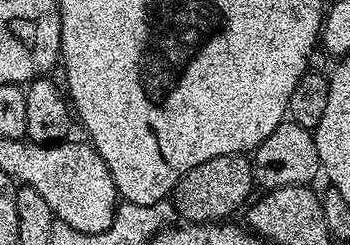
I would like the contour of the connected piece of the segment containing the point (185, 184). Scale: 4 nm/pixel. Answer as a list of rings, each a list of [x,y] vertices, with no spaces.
[[[246,154],[222,155],[209,161],[201,161],[201,165],[189,169],[189,173],[185,173],[185,177],[181,177],[175,187],[173,206],[176,216],[187,223],[214,223],[226,220],[234,216],[231,214],[239,206],[242,208],[252,198],[251,187],[253,188],[251,159]]]

